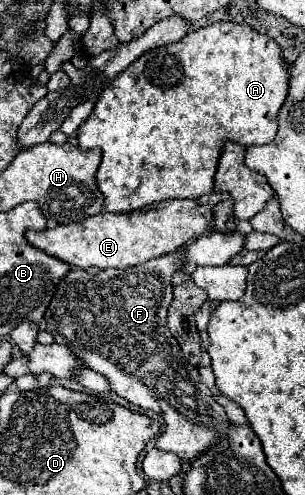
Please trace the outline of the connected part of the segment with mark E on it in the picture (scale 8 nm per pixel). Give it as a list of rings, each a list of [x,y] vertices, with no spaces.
[[[162,200],[128,214],[110,214],[100,212],[82,222],[58,224],[42,232],[28,230],[26,240],[38,250],[60,258],[68,266],[76,268],[128,268],[140,262],[146,262],[156,256],[170,254],[184,244],[200,238],[212,230],[214,212],[210,204],[196,204],[194,200]]]

